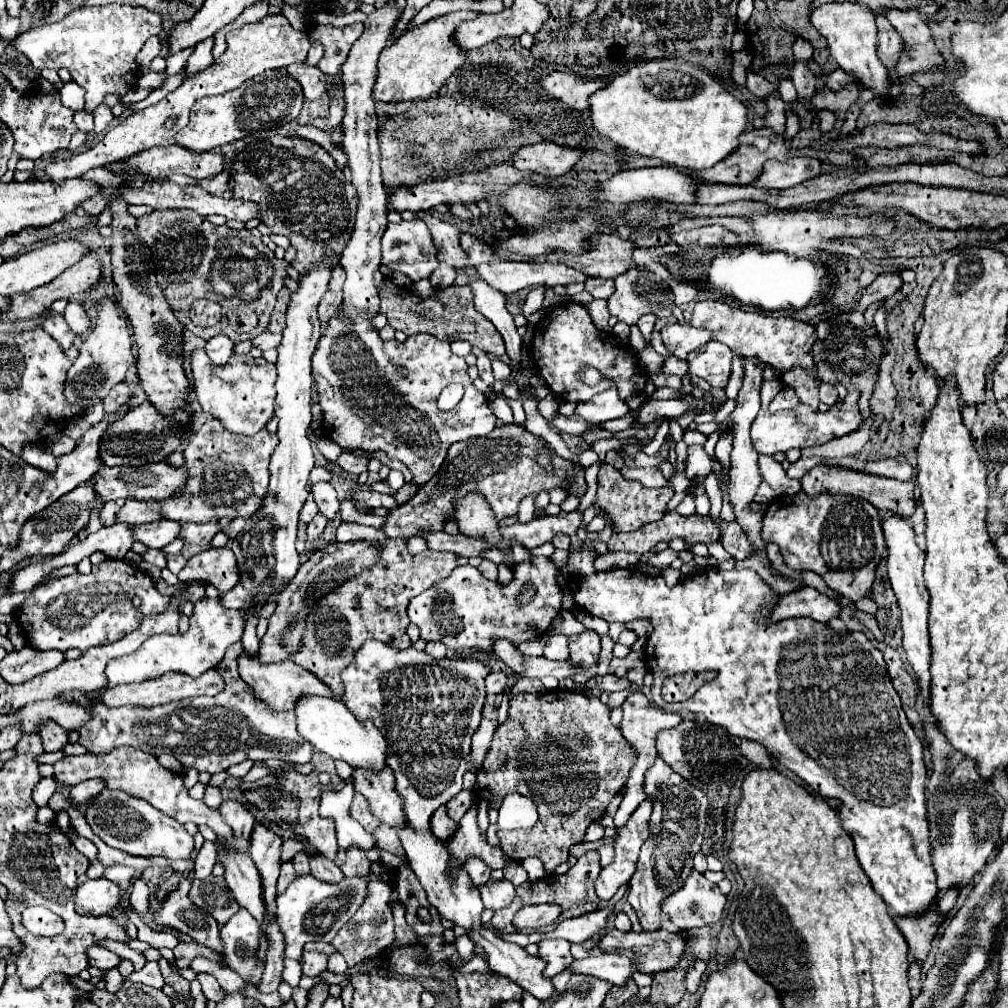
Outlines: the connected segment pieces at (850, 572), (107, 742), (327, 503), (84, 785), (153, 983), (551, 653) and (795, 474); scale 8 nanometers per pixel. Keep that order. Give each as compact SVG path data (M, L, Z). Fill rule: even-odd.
M802 491L798 495L786 495L786 497L780 495L766 509L762 539L778 543L784 563L790 569L818 573L832 591L840 593L842 597L848 597L852 603L870 595L870 589L874 583L874 571L886 551L886 541L882 537L882 523L880 523L878 509L870 501L864 501L852 495L822 493L818 497L808 497Z
M234 643L228 651L226 657L222 661L222 665L218 667L222 677L226 677L226 689L214 697L194 697L194 699L182 699L182 701L174 701L168 705L158 705L158 707L106 707L104 703L94 705L94 717L82 725L82 729L78 729L80 733L80 745L84 745L90 753L110 753L112 749L120 747L120 745L130 745L130 747L138 747L154 757L162 755L162 753L170 753L174 755L184 767L194 767L196 771L208 771L208 773L220 773L226 771L230 765L242 763L242 761L268 761L268 759L284 759L284 761L292 761L292 763L308 763L312 757L314 747L306 741L302 741L296 733L296 725L294 725L294 713L292 711L280 711L276 713L274 709L270 709L262 699L258 699L254 695L254 689L250 685L246 685L242 681L242 677L238 675L238 667L236 667L236 657L238 657L238 643ZM178 713L182 727L174 725L172 715Z
M318 481L310 487L310 493L318 505L318 509L328 517L332 519L336 515L336 511L340 509L340 501L336 497L336 491L334 487L328 483L328 481Z
M88 779L88 781L82 781L78 785L72 787L72 793L70 793L70 799L74 803L86 803L86 801L92 801L102 789L104 789L104 781L102 779Z
M148 961L140 971L134 971L128 981L132 983L144 983L144 985L150 985L154 989L162 989L164 987L164 977L160 973L160 967L158 967L158 961Z
M552 635L546 639L546 647L544 647L544 657L550 661L562 661L568 659L568 637L564 635Z
M808 457L808 459L800 459L796 463L792 463L792 467L788 469L788 477L790 479L802 479L814 465L820 465L822 463L822 457Z

